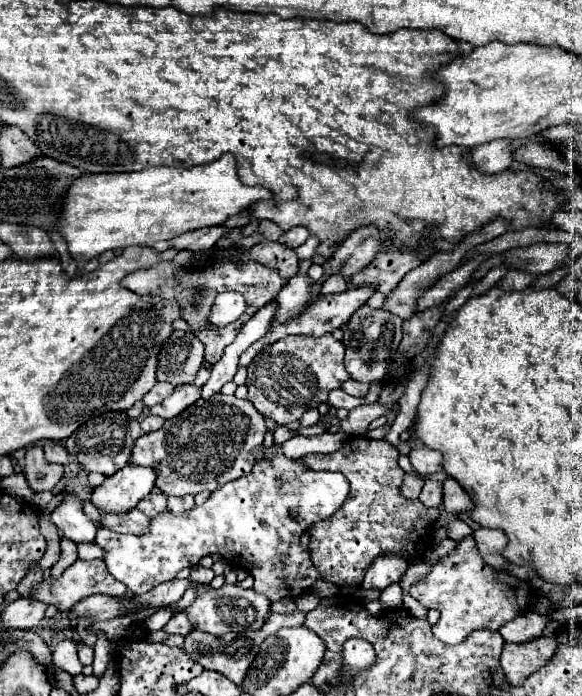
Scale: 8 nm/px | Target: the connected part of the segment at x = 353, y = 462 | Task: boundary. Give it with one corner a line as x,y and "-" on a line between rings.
347,437
343,447
335,453
327,453
327,455
319,455
319,453
309,453
305,457
301,457
299,461
314,471
341,471
349,483
351,483
351,491
349,497
345,501
345,505
327,521
319,521
307,527
309,531
309,553
311,553
311,561
315,565
315,569
321,573
321,577
325,581
335,583
337,587
345,587
345,585
355,585
359,587
363,581
365,571
369,569
369,565
373,563
375,557
379,555
399,555
399,557
407,557
407,561
411,563
411,557
421,557
425,551
425,541
431,537
431,523
439,517
439,507
427,507
421,505
419,499
405,499
401,495
401,467
397,465
399,459
399,451
387,443
387,441
373,441
369,437

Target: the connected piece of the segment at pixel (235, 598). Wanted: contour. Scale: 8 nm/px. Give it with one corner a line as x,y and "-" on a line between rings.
223,585
221,589
211,587
197,587
197,599
191,607
187,607
189,621
215,637
221,637
229,631
243,633
243,631
259,631
265,623
265,615
269,613
271,601
265,595
255,593
253,589
243,589
239,585

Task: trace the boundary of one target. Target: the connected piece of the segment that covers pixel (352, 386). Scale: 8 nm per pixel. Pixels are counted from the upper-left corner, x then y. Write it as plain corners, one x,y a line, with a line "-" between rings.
347,379
345,383
343,383
343,391
345,393
349,393
349,395
353,395
353,397
365,397
365,393
369,391
369,387
371,385
365,385
365,383
359,383
359,381
353,381
353,379

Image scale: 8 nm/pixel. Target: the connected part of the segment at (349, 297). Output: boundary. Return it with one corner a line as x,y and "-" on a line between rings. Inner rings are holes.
359,285
357,289
349,287
349,289
343,291
343,293
335,293
335,295
327,295
327,297
325,297
325,295
317,297
317,301
311,303
309,309
307,309
301,317
293,319
293,321
287,323
287,325
275,327
275,329
269,333
269,337
263,337
263,339
259,339
255,345
251,345
251,347
241,355
241,365
249,365
251,359
263,349
263,345
267,345
267,343
271,345
271,343
275,343
275,341
279,341
279,339
283,339
283,337
287,337
287,335
311,335
311,337
319,337
319,335
323,335
323,333
335,331
337,327
341,327
343,323
347,323
349,317
351,317
359,307
363,307
363,305
367,303
367,299
369,299
375,291
377,291
377,289
373,289
373,285

